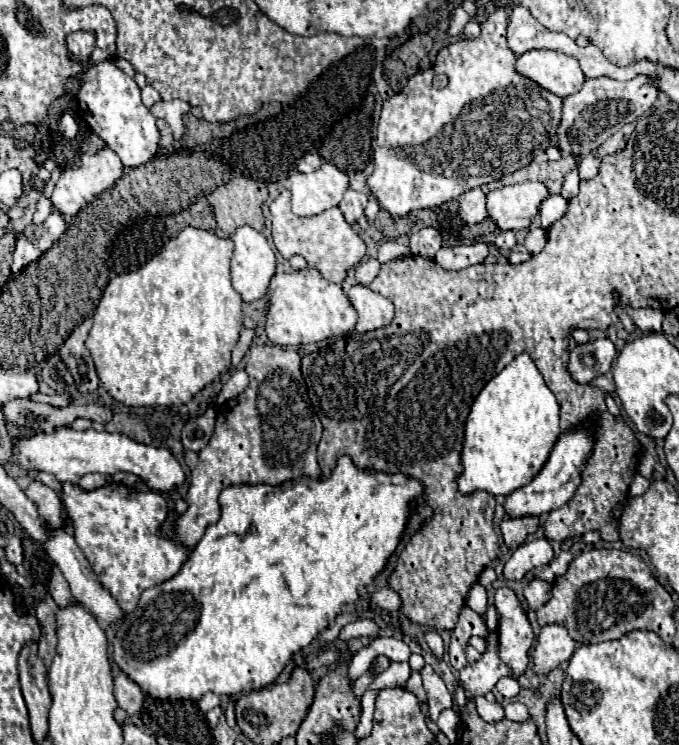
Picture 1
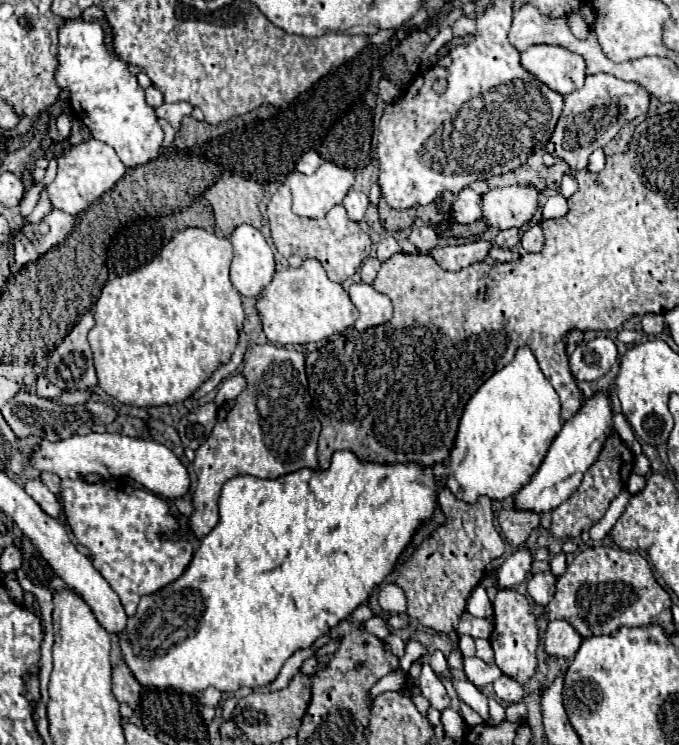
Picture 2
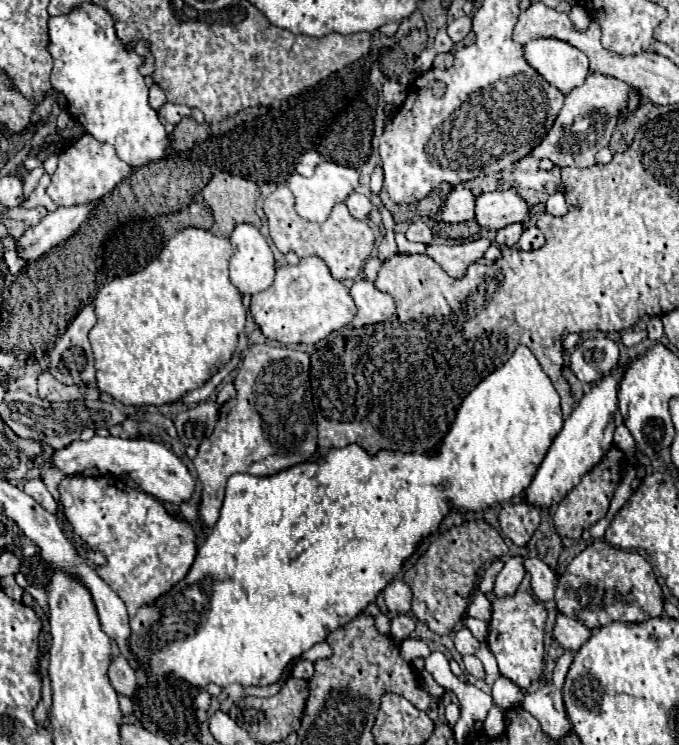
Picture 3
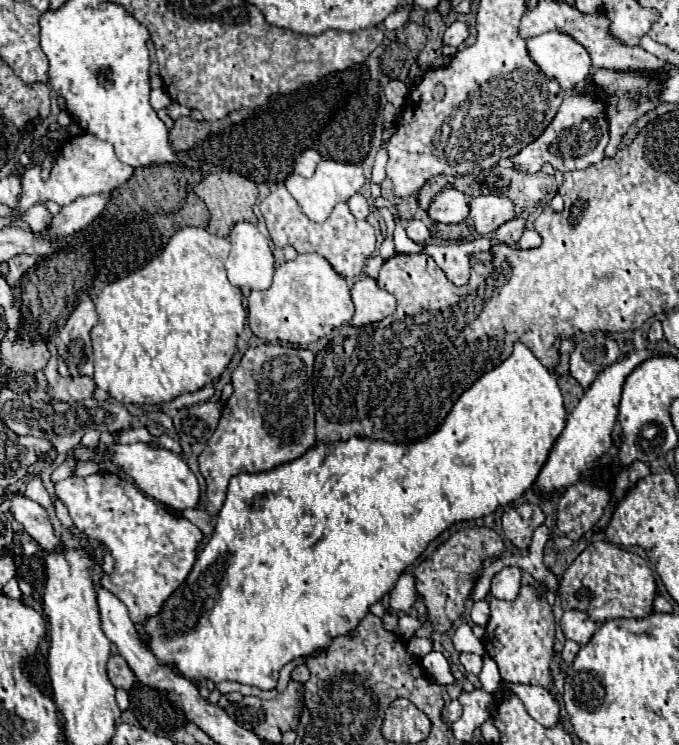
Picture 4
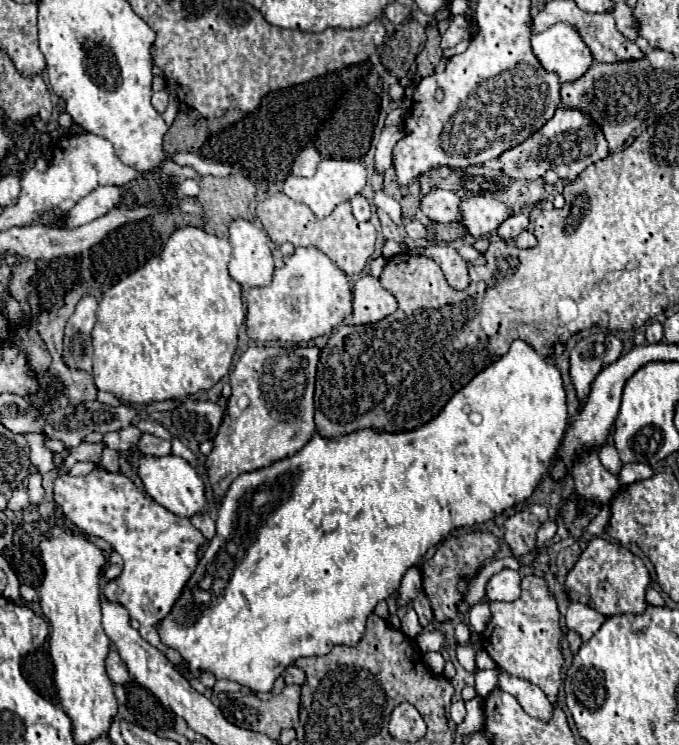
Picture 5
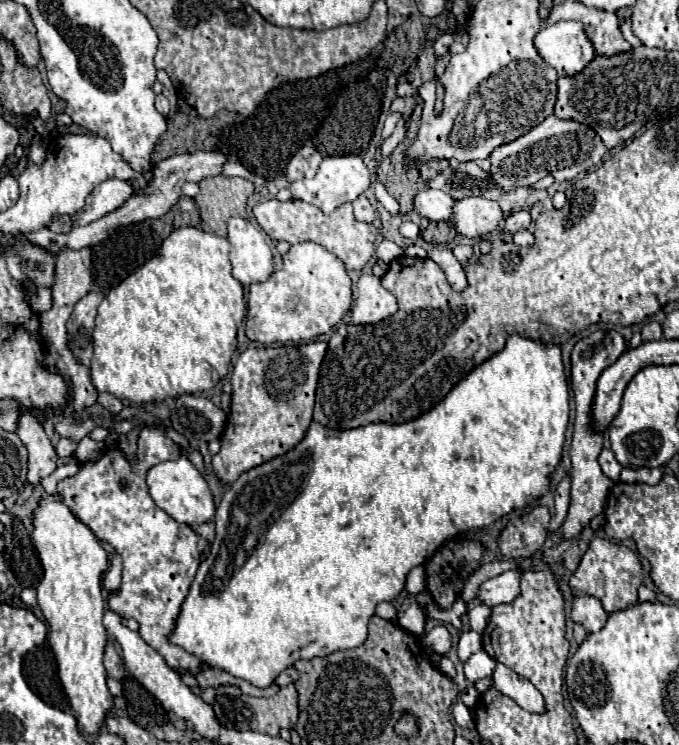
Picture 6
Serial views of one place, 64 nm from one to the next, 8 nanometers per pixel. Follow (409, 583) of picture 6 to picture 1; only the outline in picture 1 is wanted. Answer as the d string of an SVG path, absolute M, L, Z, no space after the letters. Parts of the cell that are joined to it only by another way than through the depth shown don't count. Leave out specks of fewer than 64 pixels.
M386 586L382 590L378 590L378 592L374 592L370 596L370 600L376 606L380 606L382 610L386 610L386 612L398 612L400 610L400 598L398 598L398 594L394 590L386 588Z

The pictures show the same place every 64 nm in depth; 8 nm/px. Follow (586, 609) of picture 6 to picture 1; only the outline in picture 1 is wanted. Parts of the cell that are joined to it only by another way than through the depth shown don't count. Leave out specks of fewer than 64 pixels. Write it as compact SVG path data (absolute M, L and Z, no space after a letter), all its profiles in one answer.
M560 624L544 626L540 630L538 642L530 654L534 674L548 674L562 662L568 662L576 650L576 642L568 636L568 630Z

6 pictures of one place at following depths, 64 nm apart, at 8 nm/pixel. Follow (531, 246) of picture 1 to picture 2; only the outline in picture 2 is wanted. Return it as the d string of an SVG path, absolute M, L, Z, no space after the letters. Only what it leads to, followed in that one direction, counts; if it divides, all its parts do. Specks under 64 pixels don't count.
M532 224L530 230L522 236L520 244L522 244L522 248L526 252L540 252L542 246L544 246L544 232L542 232L542 228L538 224Z

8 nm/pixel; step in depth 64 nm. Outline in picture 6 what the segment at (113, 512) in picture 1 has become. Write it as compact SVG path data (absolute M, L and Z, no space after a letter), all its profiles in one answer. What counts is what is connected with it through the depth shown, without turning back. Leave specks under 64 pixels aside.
M142 428L140 438L138 438L138 464L130 466L126 458L122 456L120 450L108 450L102 454L102 458L94 462L86 462L82 470L70 478L64 478L58 482L58 496L64 500L64 504L72 510L72 514L86 524L98 540L110 542L114 550L122 556L124 560L124 570L122 570L122 584L118 592L108 594L108 606L110 610L118 612L124 618L134 618L140 624L140 636L158 652L162 658L168 662L170 668L174 670L192 670L196 672L200 668L200 660L180 646L174 646L168 642L168 636L174 628L176 616L180 612L180 606L188 594L188 588L192 584L192 578L200 566L200 556L206 548L206 540L198 536L188 524L176 522L172 516L168 516L162 508L154 504L154 500L148 494L146 488L146 470L162 460L176 460L178 458L178 446L164 436L162 428Z

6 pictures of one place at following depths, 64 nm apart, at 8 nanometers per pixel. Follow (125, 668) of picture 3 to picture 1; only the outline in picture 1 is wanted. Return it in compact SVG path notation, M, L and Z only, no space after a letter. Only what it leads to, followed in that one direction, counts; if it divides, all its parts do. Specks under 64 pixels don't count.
M120 672L114 678L114 696L116 696L118 706L122 710L126 710L130 716L140 714L142 704L144 704L144 694L142 694L140 686L134 684L124 672Z

